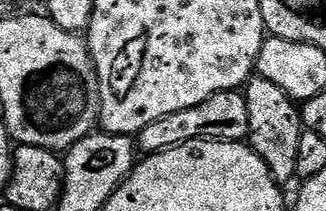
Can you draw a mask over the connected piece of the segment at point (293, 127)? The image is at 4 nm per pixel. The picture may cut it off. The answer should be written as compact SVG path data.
M260 77L250 78L243 88L243 94L249 118L248 146L253 148L263 165L267 165L278 184L294 182L299 165L299 137L303 130L298 104L287 92L279 89L279 85Z

